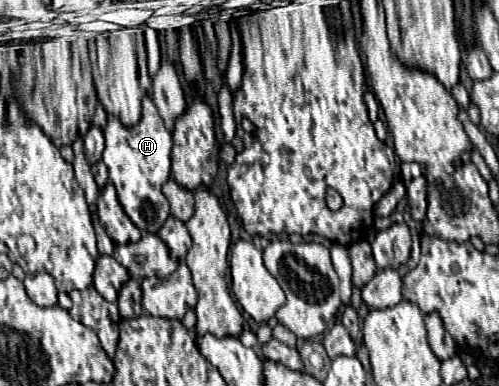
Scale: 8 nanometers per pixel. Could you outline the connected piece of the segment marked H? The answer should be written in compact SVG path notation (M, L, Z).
M146 95L142 101L142 119L134 127L124 127L116 117L108 117L108 125L104 129L106 147L102 153L102 161L108 167L109 180L118 191L118 199L130 217L130 221L148 233L158 233L164 221L170 217L170 205L162 195L162 185L170 177L170 151L172 151L172 135L164 127L152 99Z

